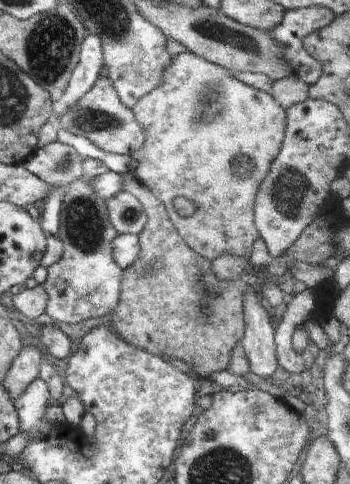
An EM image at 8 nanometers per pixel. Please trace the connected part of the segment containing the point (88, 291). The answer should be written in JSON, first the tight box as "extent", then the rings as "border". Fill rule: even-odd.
{"extent":[42,159,123,323],"border":[[[98,159],[84,160],[83,169],[85,177],[73,181],[62,200],[58,232],[63,243],[62,257],[47,267],[48,276],[42,284],[49,297],[45,313],[62,323],[102,317],[115,309],[121,295],[123,269],[114,261],[111,248],[118,233],[109,220],[105,201],[95,194],[91,185],[94,176],[110,170]]]}

